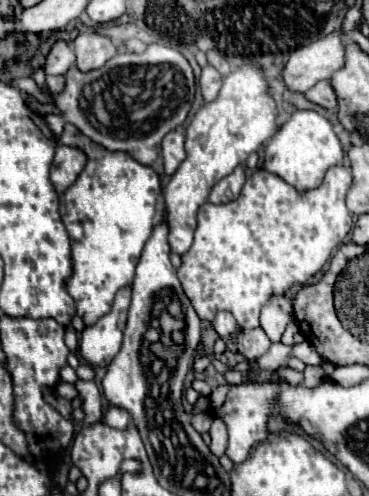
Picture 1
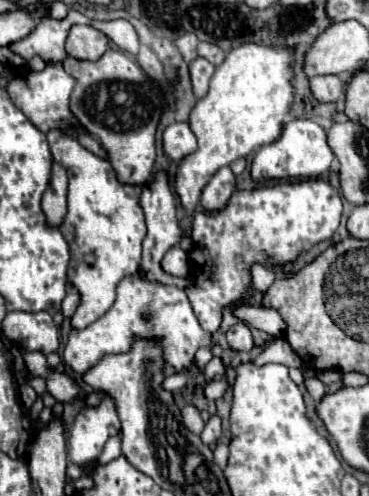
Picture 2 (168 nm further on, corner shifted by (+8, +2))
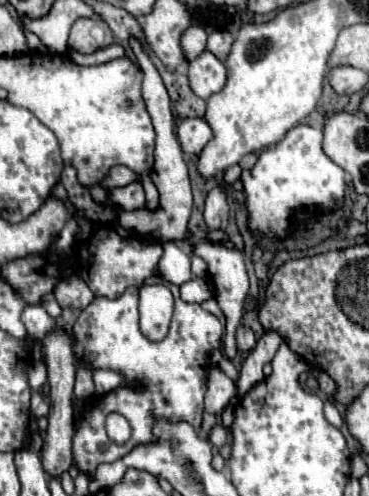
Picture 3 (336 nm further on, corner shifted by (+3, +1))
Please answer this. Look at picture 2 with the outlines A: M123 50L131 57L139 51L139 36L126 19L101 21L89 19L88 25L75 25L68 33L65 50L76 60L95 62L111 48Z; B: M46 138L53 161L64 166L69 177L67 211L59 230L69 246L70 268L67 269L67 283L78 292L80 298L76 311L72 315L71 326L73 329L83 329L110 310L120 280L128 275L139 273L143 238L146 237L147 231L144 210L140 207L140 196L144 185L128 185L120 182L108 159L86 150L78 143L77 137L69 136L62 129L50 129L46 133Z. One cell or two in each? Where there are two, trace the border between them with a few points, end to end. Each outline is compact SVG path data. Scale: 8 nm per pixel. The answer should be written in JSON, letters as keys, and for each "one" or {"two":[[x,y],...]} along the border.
{"A":{"two":[[88,25],[101,31],[108,38],[112,46]]},"B":"one"}

